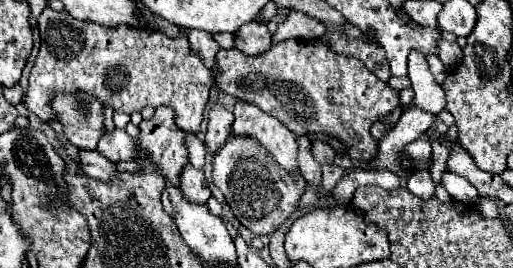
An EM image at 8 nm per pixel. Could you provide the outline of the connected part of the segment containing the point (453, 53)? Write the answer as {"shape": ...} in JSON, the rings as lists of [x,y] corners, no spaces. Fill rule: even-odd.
{"shape":[[[444,39],[438,41],[438,56],[446,68],[460,66],[463,60],[463,51],[457,43],[449,43]]]}

